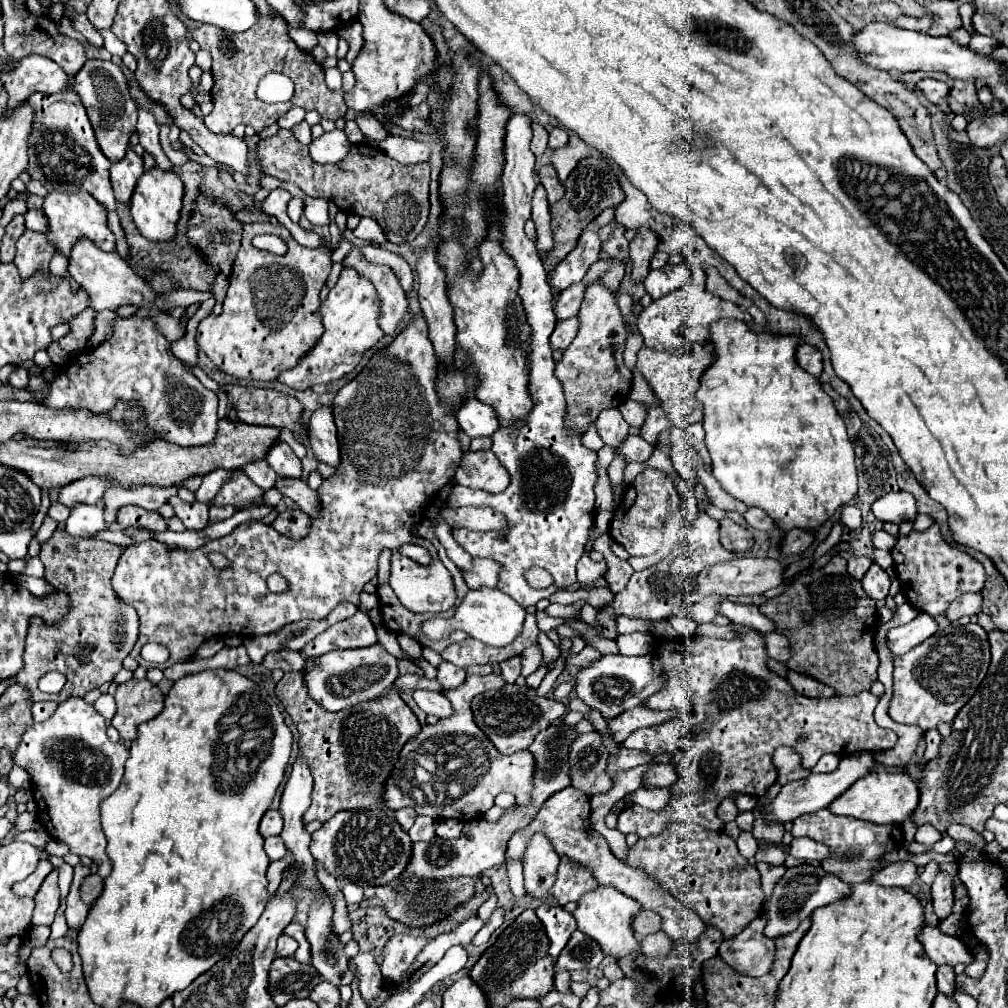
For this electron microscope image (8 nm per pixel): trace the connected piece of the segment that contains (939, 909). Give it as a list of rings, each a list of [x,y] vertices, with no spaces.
[[[938,870],[932,882],[932,902],[936,916],[948,918],[954,908],[954,892],[952,892],[952,876],[946,870]]]

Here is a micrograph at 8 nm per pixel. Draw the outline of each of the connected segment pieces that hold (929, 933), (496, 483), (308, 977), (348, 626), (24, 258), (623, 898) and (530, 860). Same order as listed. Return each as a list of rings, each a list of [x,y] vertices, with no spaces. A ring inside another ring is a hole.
[[[924,926],[924,930],[918,934],[918,940],[924,944],[926,954],[936,966],[968,966],[974,962],[974,954],[968,950],[968,946],[956,936],[942,934],[940,928]]]
[[[478,450],[478,452],[466,452],[454,480],[468,488],[482,488],[488,492],[502,492],[510,476],[504,470],[504,466],[498,462],[496,454],[492,450]]]
[[[294,956],[276,958],[270,966],[268,990],[276,1006],[284,1006],[292,998],[308,998],[320,982],[320,974],[310,964],[300,964]]]
[[[356,612],[352,618],[330,626],[324,634],[308,642],[300,652],[306,656],[322,656],[338,648],[364,648],[376,642],[374,624],[364,612]]]
[[[26,229],[16,243],[16,250],[14,264],[21,278],[29,278],[38,271],[48,274],[54,247],[45,234]]]
[[[600,886],[594,892],[588,892],[580,898],[574,918],[578,922],[578,930],[584,932],[586,936],[590,936],[592,940],[596,940],[600,944],[602,952],[618,962],[634,952],[640,952],[640,938],[632,930],[632,918],[640,910],[642,910],[642,906],[636,900],[628,898],[626,894],[618,892],[612,886]]]
[[[534,834],[524,854],[524,886],[530,896],[546,900],[556,882],[556,866],[560,864],[558,854],[546,836]]]

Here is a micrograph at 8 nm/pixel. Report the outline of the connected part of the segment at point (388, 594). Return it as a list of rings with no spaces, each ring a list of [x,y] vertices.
[[[382,550],[382,554],[380,554],[380,570],[378,570],[378,598],[380,598],[380,610],[382,610],[384,626],[390,632],[396,632],[396,634],[408,634],[410,638],[414,638],[416,642],[420,642],[426,648],[432,648],[434,652],[442,652],[444,648],[448,648],[452,644],[452,640],[458,640],[458,642],[466,640],[468,634],[464,634],[460,630],[454,632],[450,636],[450,640],[440,640],[440,642],[432,642],[426,636],[420,636],[420,622],[426,618],[426,614],[412,614],[396,598],[396,594],[390,588],[390,582],[388,582],[390,558],[392,558],[392,552]]]

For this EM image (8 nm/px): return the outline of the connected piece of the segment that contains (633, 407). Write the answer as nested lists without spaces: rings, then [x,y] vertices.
[[[626,400],[620,404],[620,412],[624,416],[624,420],[630,424],[630,426],[642,426],[648,418],[648,406],[644,406],[642,402],[636,402],[636,400]]]

